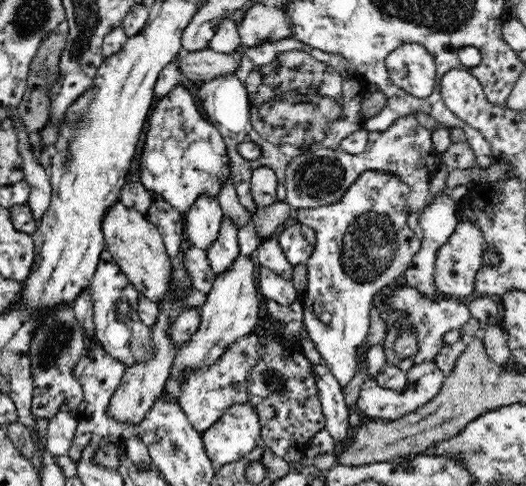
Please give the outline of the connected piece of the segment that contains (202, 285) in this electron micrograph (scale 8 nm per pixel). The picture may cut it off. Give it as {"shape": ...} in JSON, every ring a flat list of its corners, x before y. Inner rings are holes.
{"shape":[[189,246,182,253,182,260,187,268,187,276,191,278,191,287,197,292,208,294,216,277,213,274,213,268,211,268,206,251]]}

